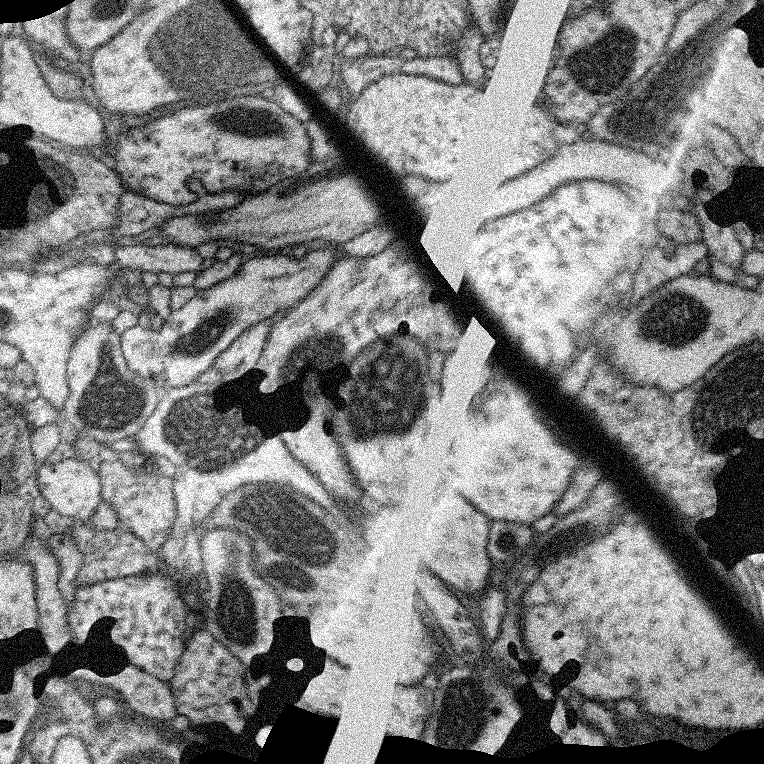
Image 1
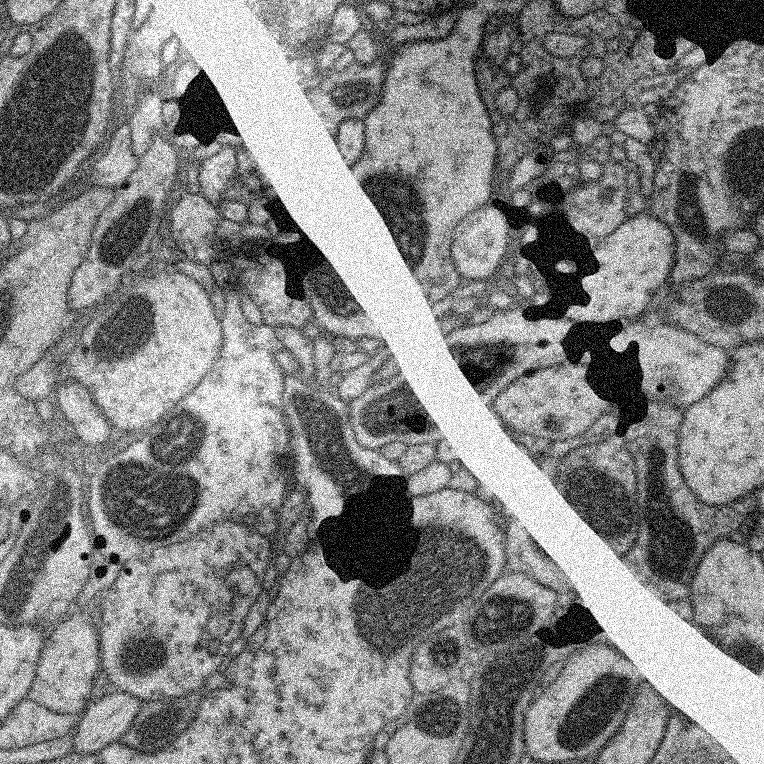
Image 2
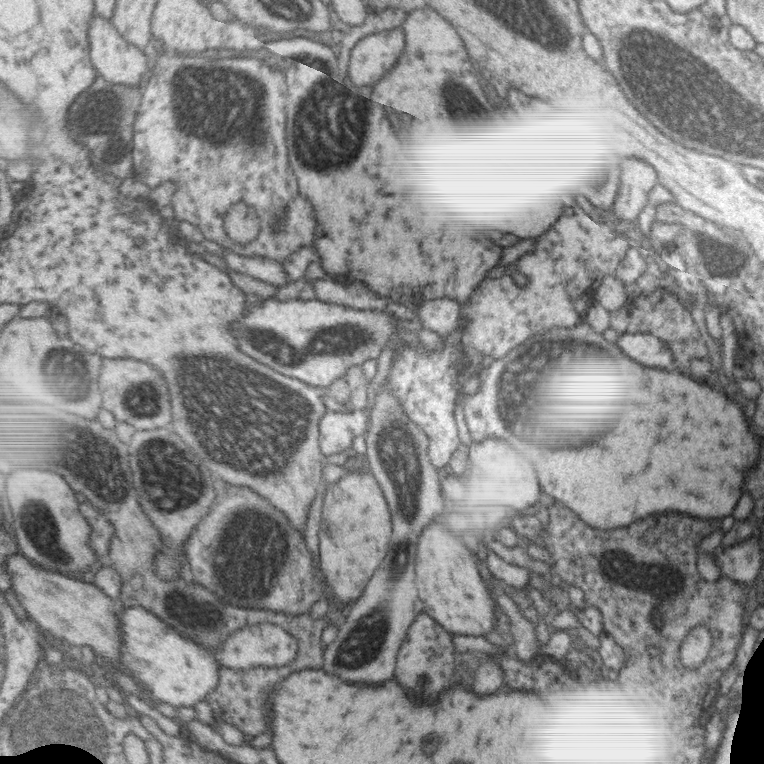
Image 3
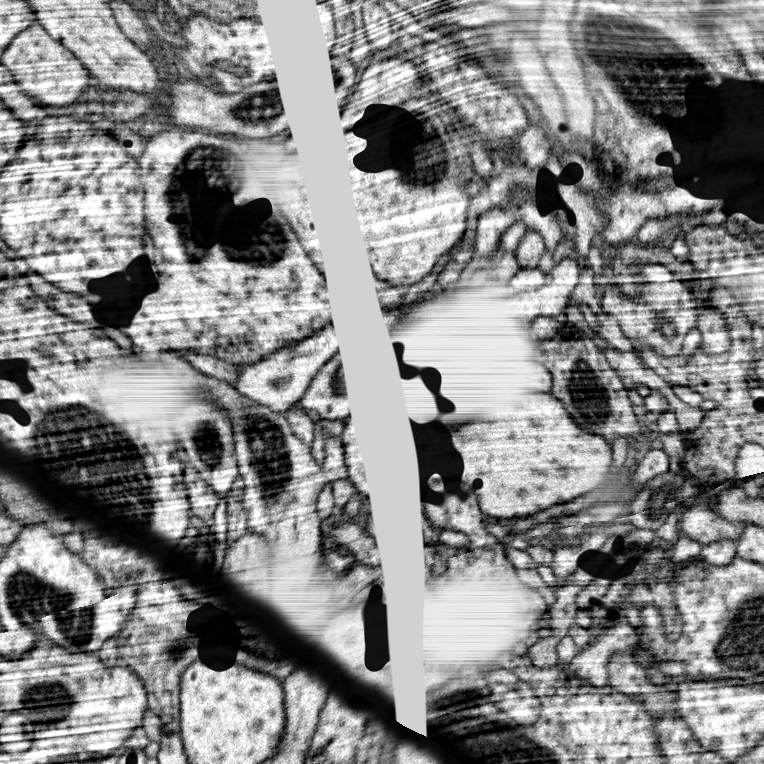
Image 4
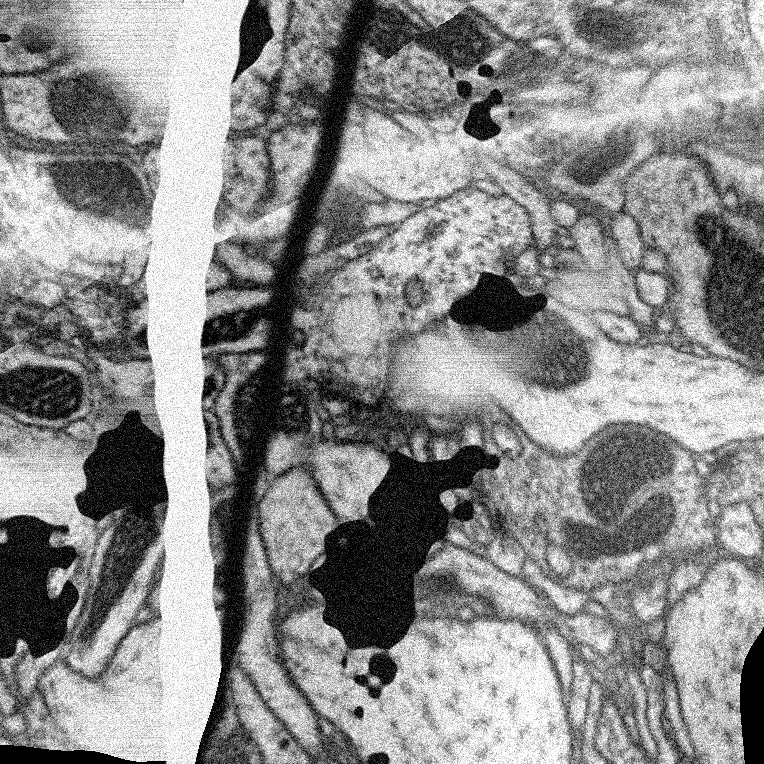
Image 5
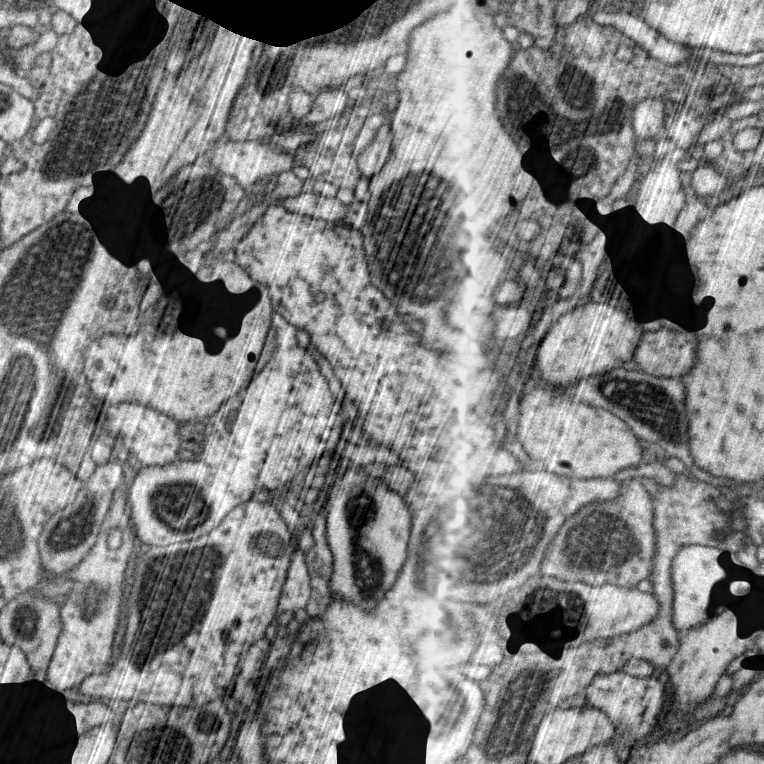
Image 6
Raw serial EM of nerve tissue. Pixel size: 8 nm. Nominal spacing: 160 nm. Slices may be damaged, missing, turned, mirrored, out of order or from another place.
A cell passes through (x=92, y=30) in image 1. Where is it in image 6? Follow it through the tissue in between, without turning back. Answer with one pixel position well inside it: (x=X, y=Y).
(x=34, y=623)

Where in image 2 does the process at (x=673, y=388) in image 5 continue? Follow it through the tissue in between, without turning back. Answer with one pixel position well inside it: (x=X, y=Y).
(x=429, y=149)

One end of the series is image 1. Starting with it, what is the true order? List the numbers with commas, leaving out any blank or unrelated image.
1, 5, 6, 3, 2, 4

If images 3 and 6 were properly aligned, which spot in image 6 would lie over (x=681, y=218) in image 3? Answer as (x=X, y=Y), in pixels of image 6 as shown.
(x=250, y=103)

